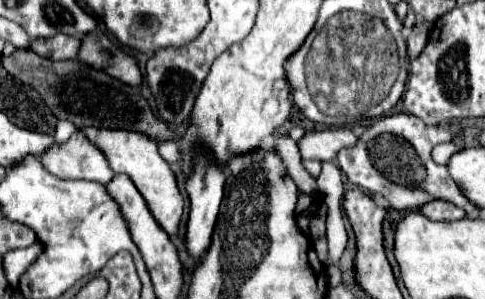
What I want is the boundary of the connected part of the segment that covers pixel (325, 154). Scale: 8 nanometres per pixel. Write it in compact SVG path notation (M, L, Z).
M349 129L305 133L305 137L299 141L301 159L333 161L337 151L343 149L343 147L351 147L353 141L357 141L357 135Z

